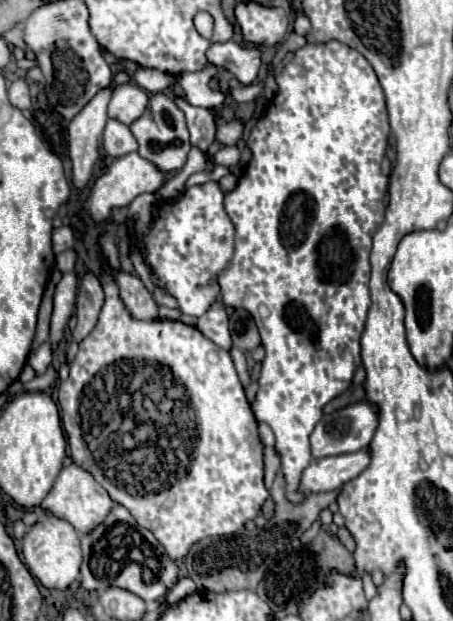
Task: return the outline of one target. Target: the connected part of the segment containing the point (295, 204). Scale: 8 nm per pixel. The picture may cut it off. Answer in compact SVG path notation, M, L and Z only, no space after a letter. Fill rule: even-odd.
M332 39L332 41L328 41L328 43L308 43L308 45L304 45L302 49L298 49L298 51L294 53L292 61L282 69L282 73L276 75L276 83L278 83L278 93L276 93L276 97L272 99L272 103L270 103L266 115L264 115L264 117L254 125L254 129L252 129L252 133L250 133L250 137L248 137L248 147L252 149L252 159L250 159L250 163L248 163L248 169L246 169L246 173L240 177L236 189L224 195L224 209L226 209L226 213L230 215L230 219L232 219L232 223L234 223L236 237L234 237L234 255L232 255L232 261L230 261L230 265L222 271L222 275L218 275L218 285L220 285L222 301L224 301L226 305L242 307L242 309L246 309L248 313L252 313L252 317L254 317L254 321L256 321L256 325L258 325L258 329L260 329L260 337L262 337L262 345L264 345L264 349L266 349L266 357L264 357L264 361L262 361L262 373L260 373L260 379L258 379L260 389L258 389L256 401L252 403L252 409L254 409L256 419L258 419L258 421L266 421L266 423L272 427L274 435L276 435L276 449L278 449L278 453L280 453L280 457L282 457L282 475L284 475L284 479L286 479L286 499L288 499L290 503L302 503L302 499L306 499L306 495L300 493L298 479L302 477L302 471L306 469L306 465L312 461L308 437L310 437L312 429L316 427L316 423L322 419L326 403L330 403L334 397L338 397L340 393L344 393L344 391L352 385L354 371L356 371L356 367L362 363L362 357L360 357L360 337L362 337L362 327L366 325L366 315L368 315L368 309L370 309L370 289L368 289L368 283L370 283L370 251L372 251L372 235L374 235L374 231L378 229L378 225L382 223L382 219L384 219L384 211L386 211L386 205L384 205L384 193L386 193L386 189L388 189L388 177L382 175L382 171L380 171L380 161L384 159L384 153L386 153L388 135L390 135L390 125L388 125L388 113L386 113L386 105L384 105L384 93L382 93L382 87L380 87L380 83L378 83L378 77L376 77L372 65L366 61L366 57L364 57L362 53L358 53L356 49L352 49L352 47L348 47L348 45L344 45L344 43L340 43L340 41L334 41L334 39ZM260 307L266 307L266 309L268 309L268 315L262 317Z

